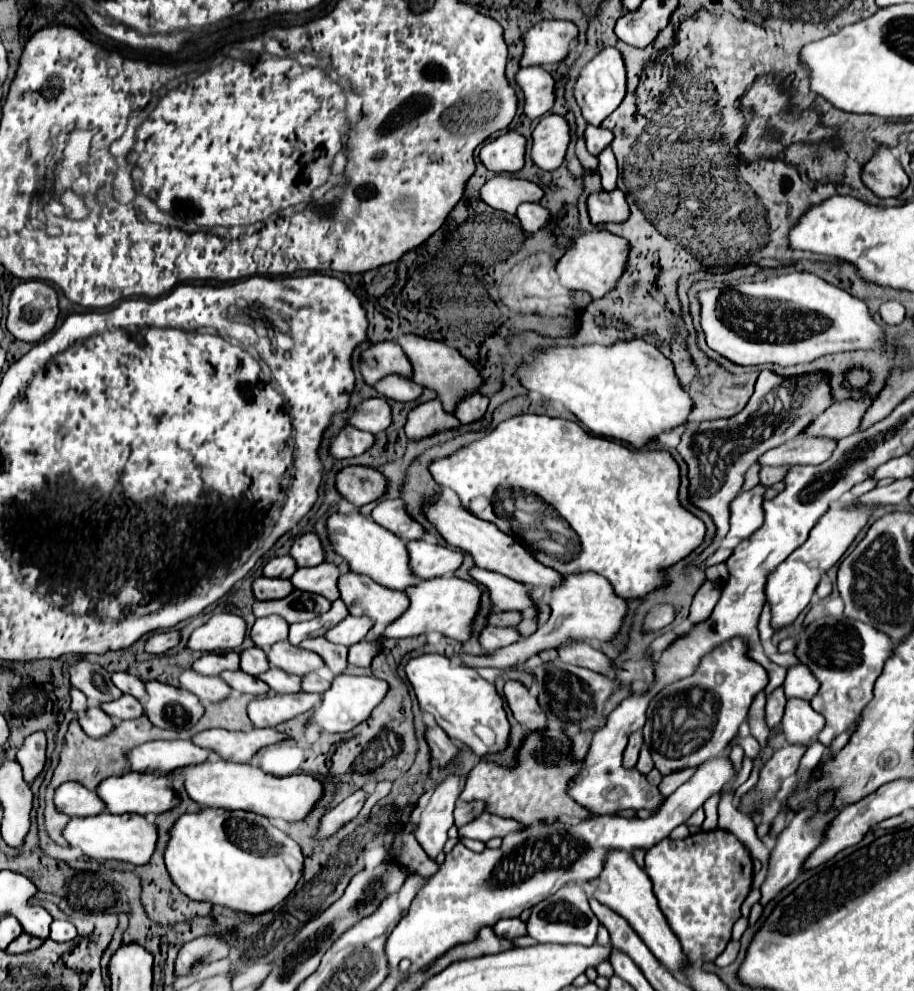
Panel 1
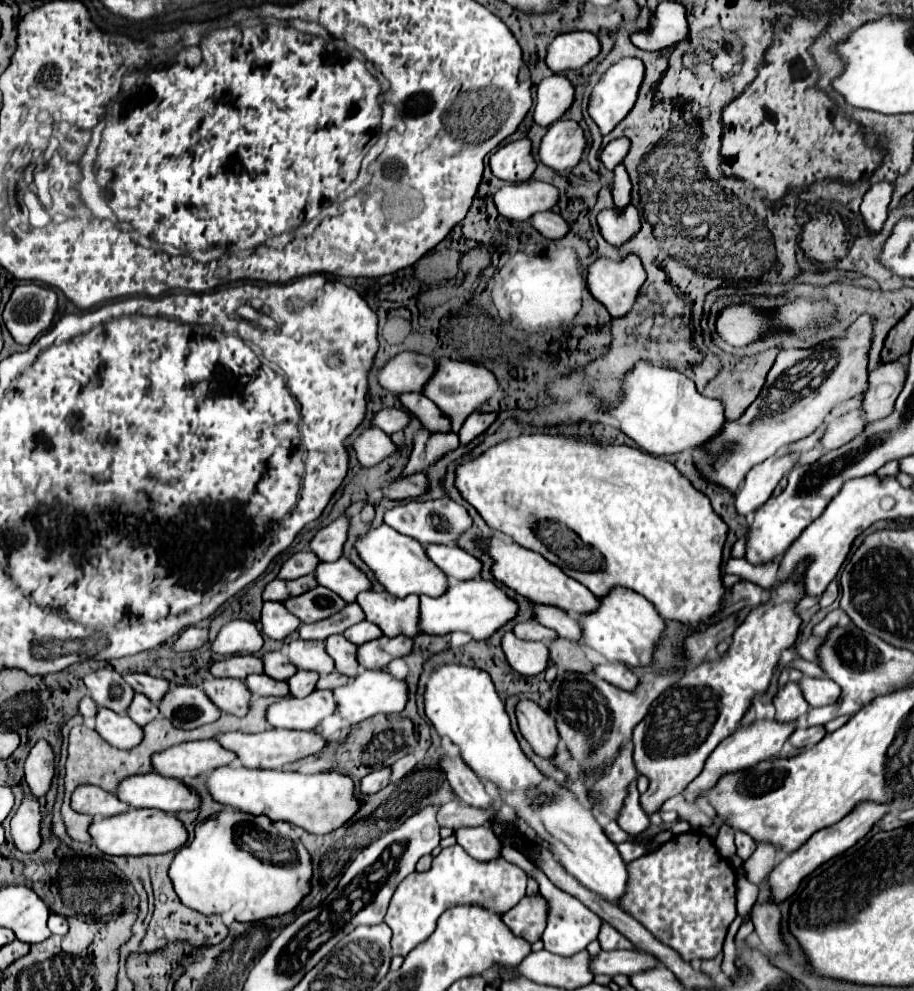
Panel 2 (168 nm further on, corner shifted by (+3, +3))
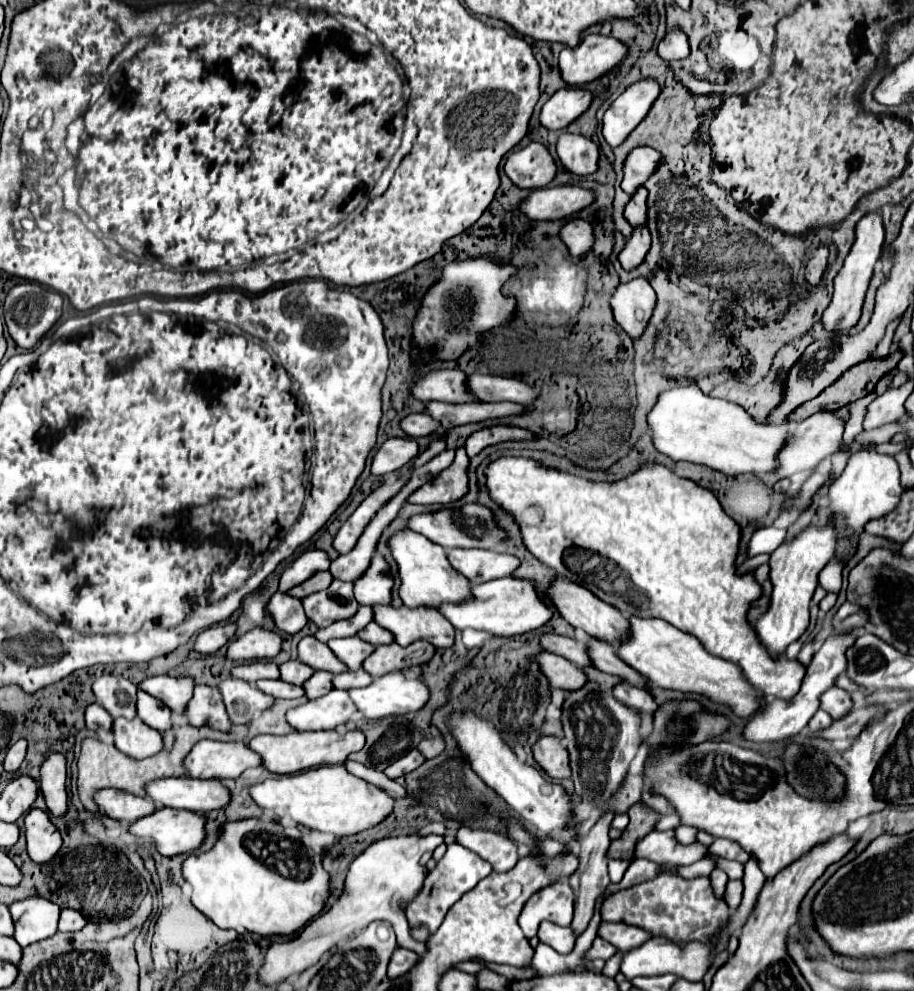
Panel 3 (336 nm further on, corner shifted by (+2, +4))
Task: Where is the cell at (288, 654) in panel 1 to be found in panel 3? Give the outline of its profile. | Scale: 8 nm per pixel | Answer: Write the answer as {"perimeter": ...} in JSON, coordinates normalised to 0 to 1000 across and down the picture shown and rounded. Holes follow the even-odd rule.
{"perimeter":[[[333,643],[326,649],[326,663],[330,669],[339,671],[341,675],[352,675],[352,677],[361,677],[361,679],[374,679],[381,677],[381,673],[368,665],[368,661],[361,657],[361,653],[357,649],[350,649],[344,643]]]}

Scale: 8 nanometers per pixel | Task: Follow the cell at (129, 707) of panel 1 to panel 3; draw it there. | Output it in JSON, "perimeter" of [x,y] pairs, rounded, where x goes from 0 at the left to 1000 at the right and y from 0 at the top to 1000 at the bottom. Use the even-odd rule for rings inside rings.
{"perimeter":[[[151,697],[151,724],[175,740],[182,740],[188,734],[188,717],[158,697]]]}

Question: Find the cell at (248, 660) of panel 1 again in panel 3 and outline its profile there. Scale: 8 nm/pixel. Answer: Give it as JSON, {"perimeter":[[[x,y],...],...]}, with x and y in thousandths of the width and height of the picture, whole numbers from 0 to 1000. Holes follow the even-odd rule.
{"perimeter":[[[313,667],[306,671],[306,679],[309,687],[319,691],[333,691],[335,685],[339,685],[339,681],[344,679],[344,675],[335,673],[330,667]]]}

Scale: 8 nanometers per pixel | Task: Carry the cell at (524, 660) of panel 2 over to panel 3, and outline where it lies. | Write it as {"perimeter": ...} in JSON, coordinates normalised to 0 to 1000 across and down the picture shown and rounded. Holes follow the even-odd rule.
{"perimeter":[[[597,657],[597,659],[589,661],[586,667],[589,667],[593,679],[600,683],[600,687],[606,695],[630,697],[632,693],[639,693],[641,687],[643,687],[643,683],[637,675],[632,675],[624,667],[615,665],[613,661],[606,661],[606,659]]]}

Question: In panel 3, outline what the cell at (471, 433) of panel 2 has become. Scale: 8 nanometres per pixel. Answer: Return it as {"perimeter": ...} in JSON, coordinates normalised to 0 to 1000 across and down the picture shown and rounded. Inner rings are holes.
{"perimeter":[[[543,429],[543,431],[532,431],[521,437],[516,437],[510,443],[510,457],[512,461],[521,461],[527,453],[536,449],[545,449],[551,445],[584,445],[586,441],[569,431],[554,431],[554,429]]]}

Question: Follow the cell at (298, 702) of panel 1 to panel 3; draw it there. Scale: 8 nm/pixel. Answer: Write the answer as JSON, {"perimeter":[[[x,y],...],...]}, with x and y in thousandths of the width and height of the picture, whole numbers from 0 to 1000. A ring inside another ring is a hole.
{"perimeter":[[[363,695],[359,701],[337,707],[324,715],[313,719],[313,726],[326,738],[350,738],[350,736],[368,736],[383,728],[389,719],[387,709],[381,697]]]}

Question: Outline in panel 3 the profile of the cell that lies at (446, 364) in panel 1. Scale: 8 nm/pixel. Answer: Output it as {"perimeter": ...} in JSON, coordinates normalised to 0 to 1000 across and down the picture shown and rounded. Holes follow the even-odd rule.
{"perimeter":[[[512,378],[514,395],[527,405],[562,405],[569,409],[580,409],[589,403],[589,397],[573,384],[545,378]]]}

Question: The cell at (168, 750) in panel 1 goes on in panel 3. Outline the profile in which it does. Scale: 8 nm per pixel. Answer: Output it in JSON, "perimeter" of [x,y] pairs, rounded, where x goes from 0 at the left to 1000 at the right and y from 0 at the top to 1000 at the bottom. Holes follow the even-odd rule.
{"perimeter":[[[230,748],[214,750],[201,766],[204,780],[217,786],[258,786],[274,774],[284,774],[282,760],[274,758],[269,750]]]}

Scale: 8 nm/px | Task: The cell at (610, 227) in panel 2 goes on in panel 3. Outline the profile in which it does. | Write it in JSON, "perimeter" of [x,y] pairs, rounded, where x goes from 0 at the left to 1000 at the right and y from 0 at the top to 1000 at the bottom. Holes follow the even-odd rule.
{"perimeter":[[[698,229],[698,231],[694,231],[691,239],[687,241],[685,249],[681,251],[681,255],[678,255],[678,259],[676,259],[678,265],[681,265],[681,269],[683,269],[685,273],[696,271],[696,269],[707,261],[707,255],[711,253],[711,245],[713,245],[713,241],[711,241],[709,229]]]}

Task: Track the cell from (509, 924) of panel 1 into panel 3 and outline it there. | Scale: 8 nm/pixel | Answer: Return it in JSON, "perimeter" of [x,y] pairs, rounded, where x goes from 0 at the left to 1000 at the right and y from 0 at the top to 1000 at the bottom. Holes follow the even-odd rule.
{"perimeter":[[[621,889],[600,893],[584,901],[575,909],[567,927],[573,943],[582,948],[589,941],[593,929],[604,929],[608,933],[621,935],[628,923],[628,907],[630,901]]]}

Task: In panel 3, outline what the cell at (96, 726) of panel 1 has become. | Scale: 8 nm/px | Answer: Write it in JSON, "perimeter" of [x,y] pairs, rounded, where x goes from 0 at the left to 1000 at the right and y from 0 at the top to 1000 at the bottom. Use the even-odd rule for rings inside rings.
{"perimeter":[[[131,724],[125,728],[125,750],[136,762],[142,762],[144,766],[160,766],[179,754],[177,742],[155,730],[151,724],[142,728]]]}

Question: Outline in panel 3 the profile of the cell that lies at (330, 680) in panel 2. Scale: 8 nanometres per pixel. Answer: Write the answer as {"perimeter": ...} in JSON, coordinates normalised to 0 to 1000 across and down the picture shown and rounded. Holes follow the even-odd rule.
{"perimeter":[[[398,675],[392,677],[379,677],[365,683],[365,693],[368,695],[387,695],[387,693],[400,693],[407,689],[407,683],[398,679]]]}

